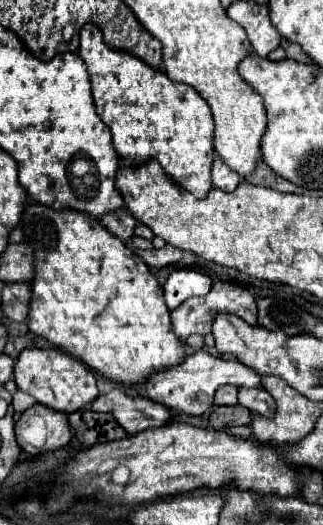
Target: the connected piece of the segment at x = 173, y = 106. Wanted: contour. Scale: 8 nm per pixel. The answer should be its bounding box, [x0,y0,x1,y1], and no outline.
[78,23,214,199]

